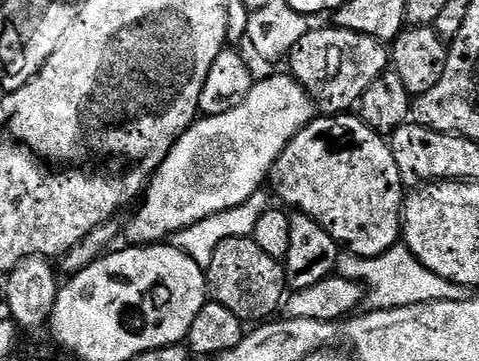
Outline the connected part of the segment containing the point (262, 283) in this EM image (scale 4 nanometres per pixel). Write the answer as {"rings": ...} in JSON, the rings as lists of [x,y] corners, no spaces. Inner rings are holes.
{"rings":[[[252,237],[223,240],[211,256],[207,269],[207,282],[211,287],[211,298],[217,301],[218,307],[226,306],[233,309],[234,307],[257,306],[257,310],[249,310],[249,314],[257,314],[253,322],[260,324],[272,319],[278,313],[273,306],[273,302],[281,306],[277,300],[277,294],[286,297],[286,267],[277,270],[277,266],[273,266],[273,261],[269,262],[271,256],[265,258],[267,252],[257,254],[259,244],[249,246],[252,240]]]}

